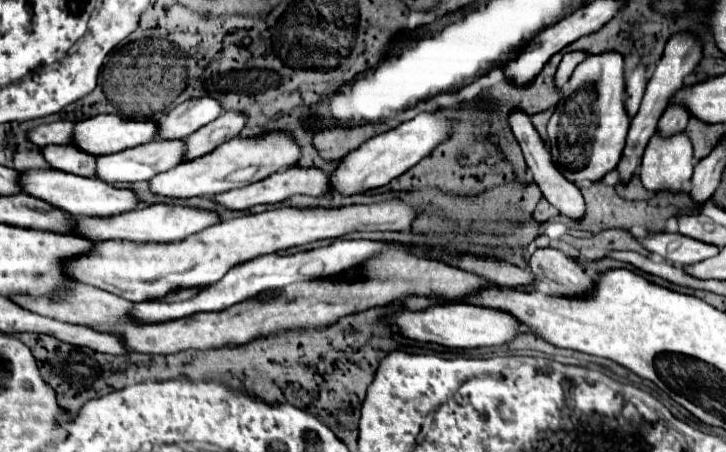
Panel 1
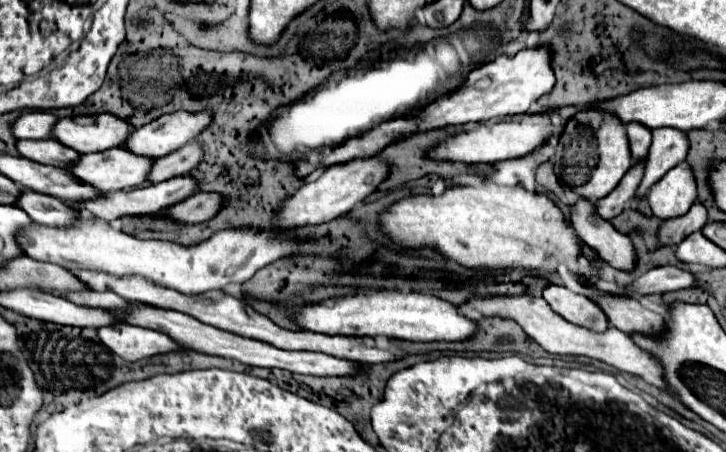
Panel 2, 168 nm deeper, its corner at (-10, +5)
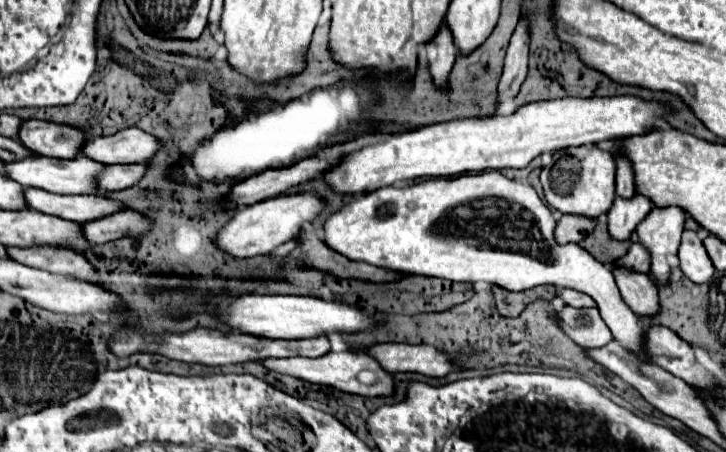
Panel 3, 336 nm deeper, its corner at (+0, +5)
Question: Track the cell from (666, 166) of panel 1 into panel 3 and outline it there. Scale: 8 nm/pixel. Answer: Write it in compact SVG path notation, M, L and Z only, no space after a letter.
M677 207L649 211L649 217L637 225L639 241L651 251L651 271L653 275L665 283L669 279L669 263L667 255L677 253L681 233L685 225L685 211Z

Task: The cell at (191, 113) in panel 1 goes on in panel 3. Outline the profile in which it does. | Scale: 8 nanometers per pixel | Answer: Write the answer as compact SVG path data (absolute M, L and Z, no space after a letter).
M129 127L109 137L89 139L83 145L81 153L95 161L115 165L115 163L147 163L151 161L153 153L157 153L157 149L161 149L161 141L157 137L153 137L143 129Z

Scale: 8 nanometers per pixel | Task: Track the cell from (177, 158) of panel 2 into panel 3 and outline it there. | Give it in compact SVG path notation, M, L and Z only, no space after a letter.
M149 163L143 165L109 165L99 177L99 187L105 191L119 191L137 185L141 177L149 171Z

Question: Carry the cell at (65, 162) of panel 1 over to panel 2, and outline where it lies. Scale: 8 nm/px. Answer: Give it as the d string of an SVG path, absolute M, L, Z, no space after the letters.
M41 139L41 141L17 141L17 151L21 157L41 163L41 165L53 165L59 169L67 169L67 165L73 165L79 153L73 149L67 149L65 145L59 145L55 139Z

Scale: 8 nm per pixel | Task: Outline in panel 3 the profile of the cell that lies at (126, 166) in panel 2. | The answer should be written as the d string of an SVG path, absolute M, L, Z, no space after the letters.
M85 155L75 157L75 159L51 159L51 157L29 157L29 159L21 159L21 161L13 161L7 163L7 173L13 181L21 183L23 187L39 187L45 189L49 193L101 193L101 189L97 189L97 181L93 181L93 177L97 177L97 173L101 173L101 169L107 165L101 165L99 161L93 161Z

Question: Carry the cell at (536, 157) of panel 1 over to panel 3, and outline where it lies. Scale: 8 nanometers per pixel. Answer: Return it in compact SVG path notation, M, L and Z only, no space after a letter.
M607 263L609 271L615 277L615 283L621 291L623 301L635 311L637 315L653 315L659 309L657 289L649 281L645 273L629 273L627 269L617 269L617 263Z

